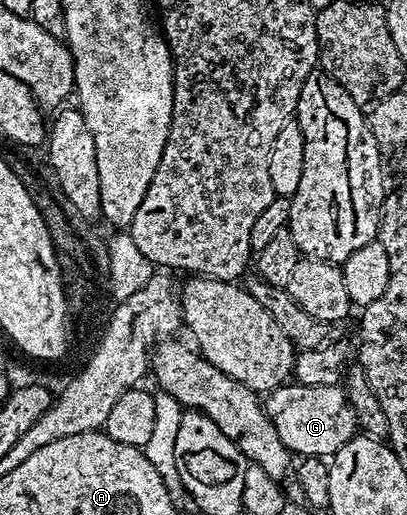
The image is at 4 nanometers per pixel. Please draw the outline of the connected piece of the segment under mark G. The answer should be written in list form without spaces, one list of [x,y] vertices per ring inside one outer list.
[[[279,384],[264,397],[266,417],[276,429],[276,435],[280,435],[284,447],[299,458],[333,458],[338,449],[344,447],[344,443],[351,441],[359,432],[358,420],[346,399],[345,388],[341,384],[286,384]]]

